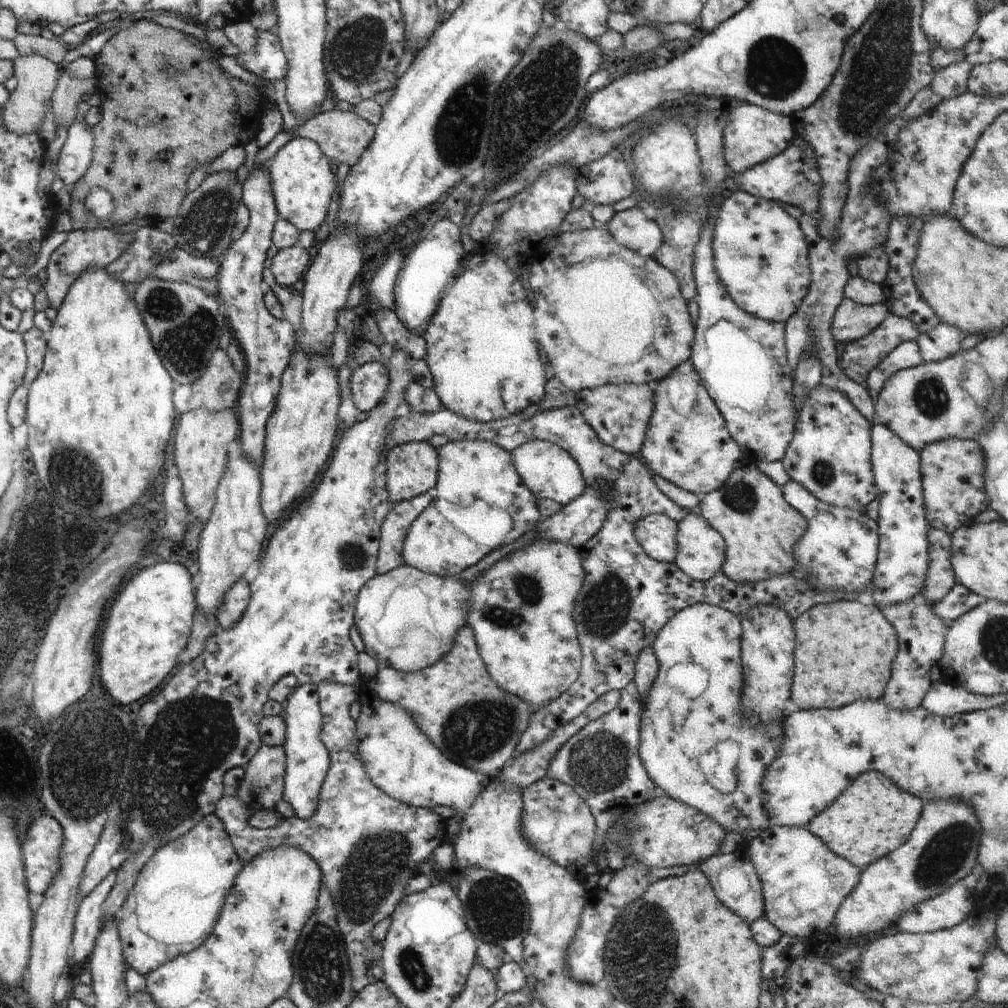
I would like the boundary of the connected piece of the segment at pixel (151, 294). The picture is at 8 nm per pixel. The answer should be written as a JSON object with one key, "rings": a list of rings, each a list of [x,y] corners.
{"rings":[[[151,277],[136,285],[133,302],[170,377],[176,384],[192,385],[206,370],[212,352],[219,348],[219,339],[229,322],[220,314],[216,298],[188,282]]]}

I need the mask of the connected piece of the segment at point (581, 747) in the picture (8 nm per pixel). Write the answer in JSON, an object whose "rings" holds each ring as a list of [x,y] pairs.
{"rings":[[[630,682],[620,690],[620,695],[620,701],[614,710],[610,710],[598,720],[590,722],[580,732],[576,732],[554,754],[546,772],[546,777],[560,780],[570,788],[574,788],[574,792],[590,808],[596,824],[592,858],[600,854],[600,848],[604,848],[602,844],[608,828],[616,824],[616,820],[622,816],[624,810],[638,806],[646,800],[653,800],[659,795],[659,787],[648,776],[639,755],[642,705],[638,700],[640,694],[634,682]]]}

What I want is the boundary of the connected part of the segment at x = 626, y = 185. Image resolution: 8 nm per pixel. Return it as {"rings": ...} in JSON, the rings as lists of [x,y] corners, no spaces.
{"rings":[[[618,148],[595,162],[578,168],[577,194],[592,200],[594,204],[614,205],[628,197],[634,197],[634,184],[630,168]]]}

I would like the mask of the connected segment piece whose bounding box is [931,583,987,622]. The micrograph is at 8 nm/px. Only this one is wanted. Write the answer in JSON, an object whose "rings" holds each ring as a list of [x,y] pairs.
{"rings":[[[957,583],[940,602],[932,604],[931,610],[942,620],[952,622],[984,602],[987,600],[982,596]]]}

